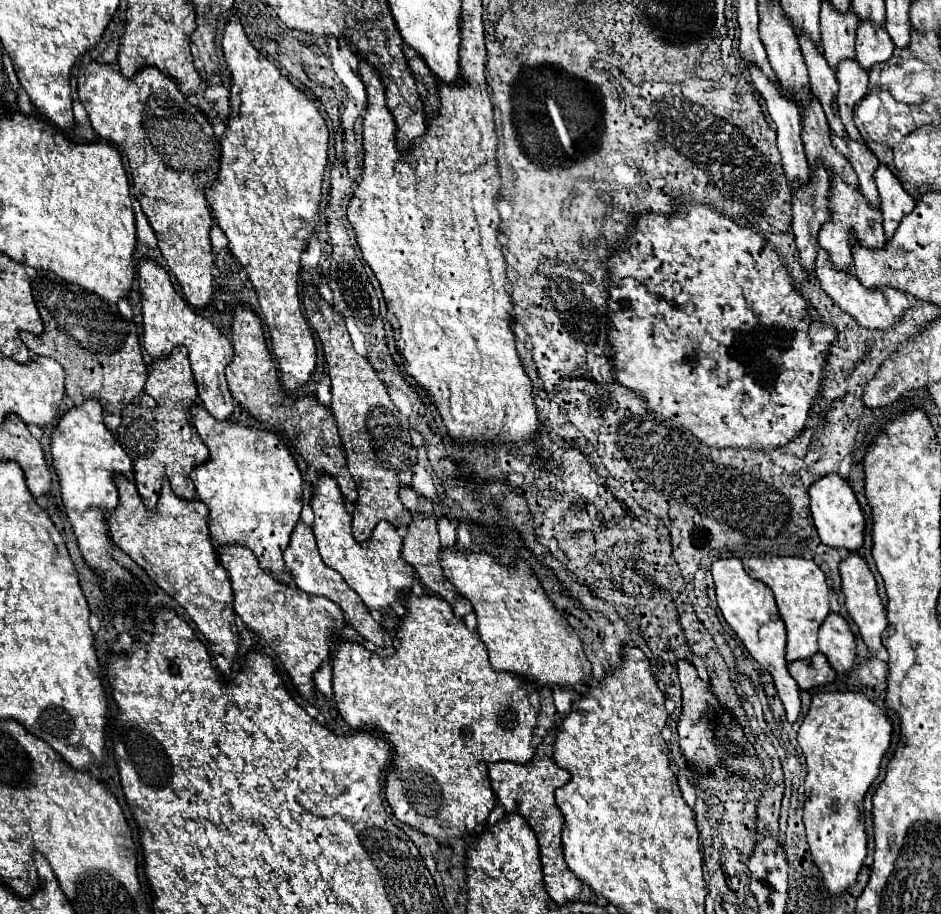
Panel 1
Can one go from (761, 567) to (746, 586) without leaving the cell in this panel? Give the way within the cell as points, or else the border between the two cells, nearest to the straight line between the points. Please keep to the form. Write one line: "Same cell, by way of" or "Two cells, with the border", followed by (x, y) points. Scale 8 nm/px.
Two cells, with the border (742, 559), (745, 572), (751, 578), (766, 584), (773, 591), (779, 614), (786, 628), (786, 656)

